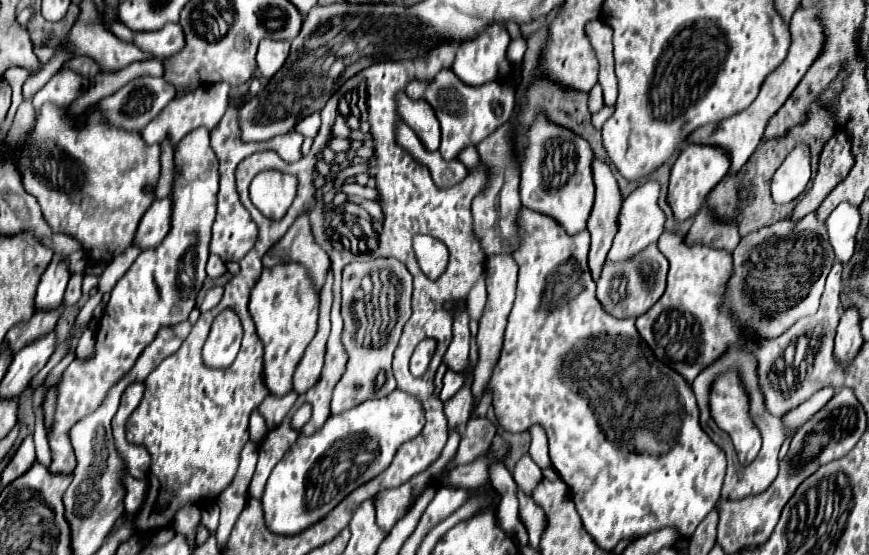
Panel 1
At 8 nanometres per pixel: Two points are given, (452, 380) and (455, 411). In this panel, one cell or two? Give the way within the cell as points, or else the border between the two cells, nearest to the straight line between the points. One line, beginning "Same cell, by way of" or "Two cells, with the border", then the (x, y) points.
Two cells, with the border (443, 402), (447, 402), (456, 393), (458, 393), (458, 391), (461, 391), (462, 387), (466, 385), (468, 377), (470, 377), (470, 375), (473, 375)

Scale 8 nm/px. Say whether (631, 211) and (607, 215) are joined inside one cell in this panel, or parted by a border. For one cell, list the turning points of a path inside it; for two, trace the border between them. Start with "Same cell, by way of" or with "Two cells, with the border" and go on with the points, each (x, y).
Two cells, with the border (607, 262), (607, 256), (610, 252), (611, 244), (613, 244), (615, 236), (618, 234), (618, 217), (619, 212), (622, 210), (623, 198)

